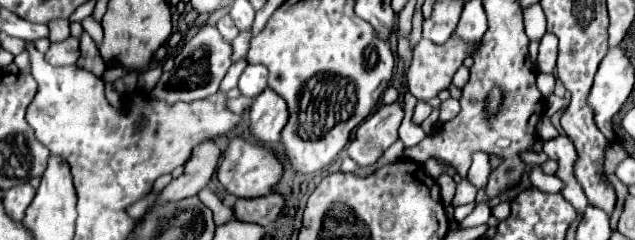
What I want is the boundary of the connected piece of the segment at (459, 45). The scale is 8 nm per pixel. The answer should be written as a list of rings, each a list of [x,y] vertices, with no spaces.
[[[420,40],[412,50],[412,64],[408,70],[408,90],[418,100],[436,98],[436,94],[452,82],[454,72],[462,66],[462,60],[470,56],[476,46],[468,46],[464,40],[448,40],[446,44],[432,44]]]

